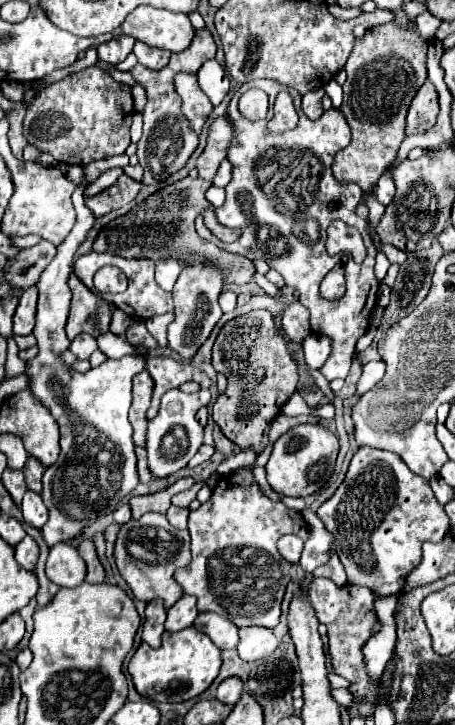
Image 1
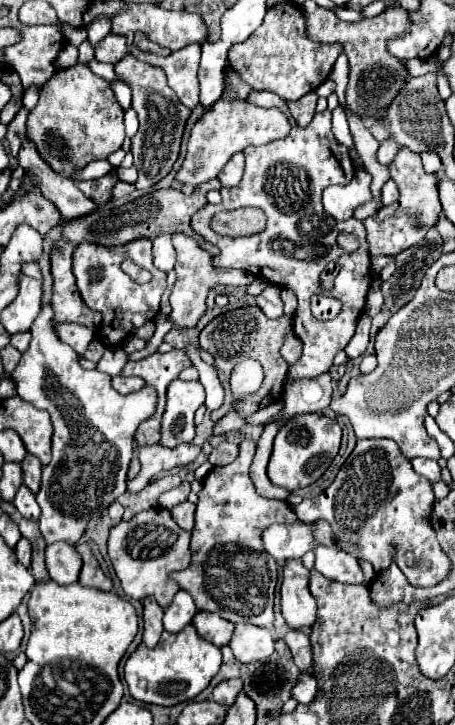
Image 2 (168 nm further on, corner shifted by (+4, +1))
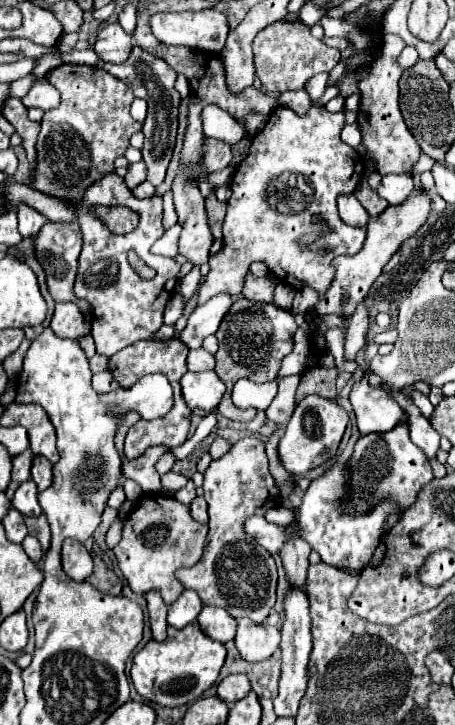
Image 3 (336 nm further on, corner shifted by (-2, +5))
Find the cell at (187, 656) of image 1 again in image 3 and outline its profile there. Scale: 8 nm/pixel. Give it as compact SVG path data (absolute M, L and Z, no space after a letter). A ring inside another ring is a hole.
M190 623L184 629L168 627L168 639L162 643L154 639L148 641L134 655L130 675L136 691L144 699L150 699L164 707L180 707L196 701L206 689L214 685L224 659L226 647L204 635L198 623Z

